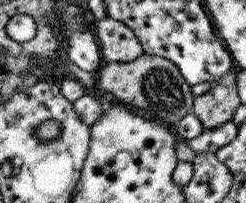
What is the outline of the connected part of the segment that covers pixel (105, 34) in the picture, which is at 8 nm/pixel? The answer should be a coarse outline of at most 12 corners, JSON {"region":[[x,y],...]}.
{"region":[[108,17],[95,21],[106,63],[144,53],[137,36]]}

